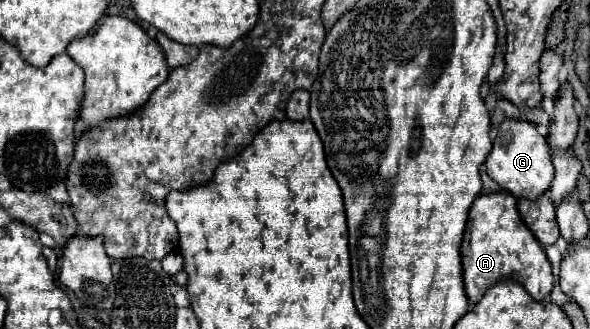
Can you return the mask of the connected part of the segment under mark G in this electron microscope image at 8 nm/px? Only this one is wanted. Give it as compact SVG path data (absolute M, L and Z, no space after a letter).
M507 118L499 124L497 136L493 138L493 150L485 160L487 174L515 198L535 200L549 190L555 170L551 164L551 154L547 150L547 140L537 132L537 126L525 120Z

